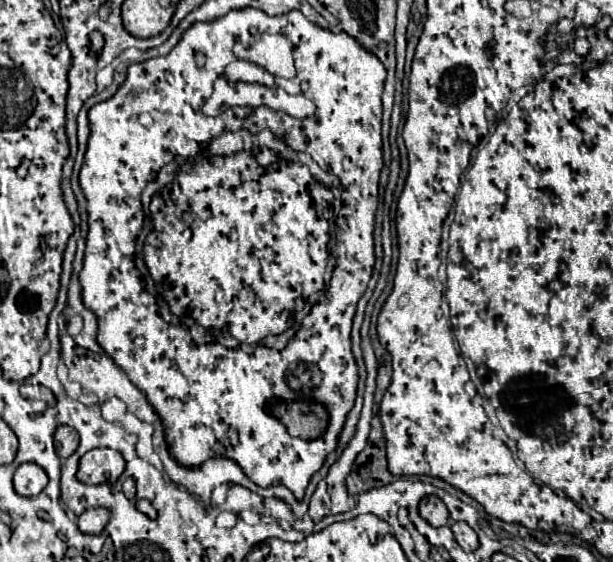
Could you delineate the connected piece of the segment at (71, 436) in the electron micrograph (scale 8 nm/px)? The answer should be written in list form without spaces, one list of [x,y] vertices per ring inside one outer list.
[[[67,425],[57,427],[57,431],[55,431],[55,451],[61,459],[67,459],[69,455],[73,455],[77,445],[79,445],[79,433],[73,427],[67,427]]]

